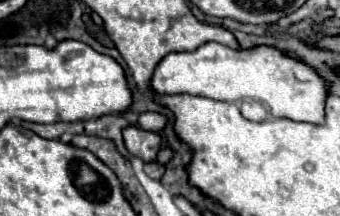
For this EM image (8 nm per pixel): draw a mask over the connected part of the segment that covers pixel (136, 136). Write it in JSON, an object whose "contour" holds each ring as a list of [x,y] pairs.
{"contour":[[[130,124],[128,128],[124,128],[124,144],[130,154],[136,154],[144,162],[150,162],[156,158],[162,138],[156,132],[142,130],[140,126]]]}

